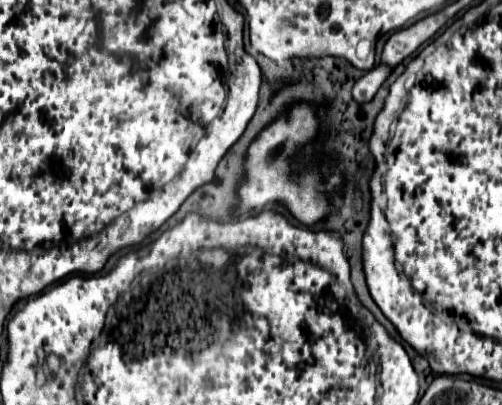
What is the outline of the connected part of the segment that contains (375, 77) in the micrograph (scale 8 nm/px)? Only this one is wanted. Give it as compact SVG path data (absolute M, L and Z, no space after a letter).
M380 64L376 68L372 68L366 76L362 76L352 92L354 92L354 100L356 102L370 102L374 98L374 94L378 92L378 88L384 84L384 80L392 74L392 68L388 68L386 64Z

